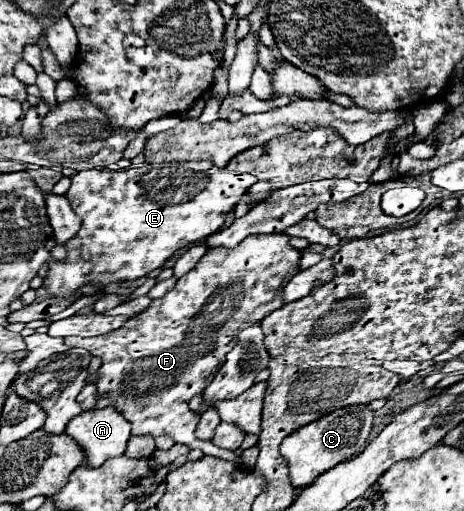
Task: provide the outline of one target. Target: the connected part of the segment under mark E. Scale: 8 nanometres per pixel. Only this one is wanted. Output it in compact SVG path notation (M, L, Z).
M188 161L188 163L170 163L170 165L150 165L140 163L128 171L110 171L110 169L90 169L80 171L70 177L72 185L66 197L72 203L74 213L82 219L80 231L64 243L66 257L62 261L52 259L48 263L48 275L44 279L44 289L58 299L78 297L84 285L94 285L104 289L112 283L132 283L140 277L146 277L156 267L162 267L164 261L174 255L178 249L198 243L208 235L216 233L226 219L226 213L232 211L246 189L256 183L254 175L248 173L230 173L218 169L206 161Z

